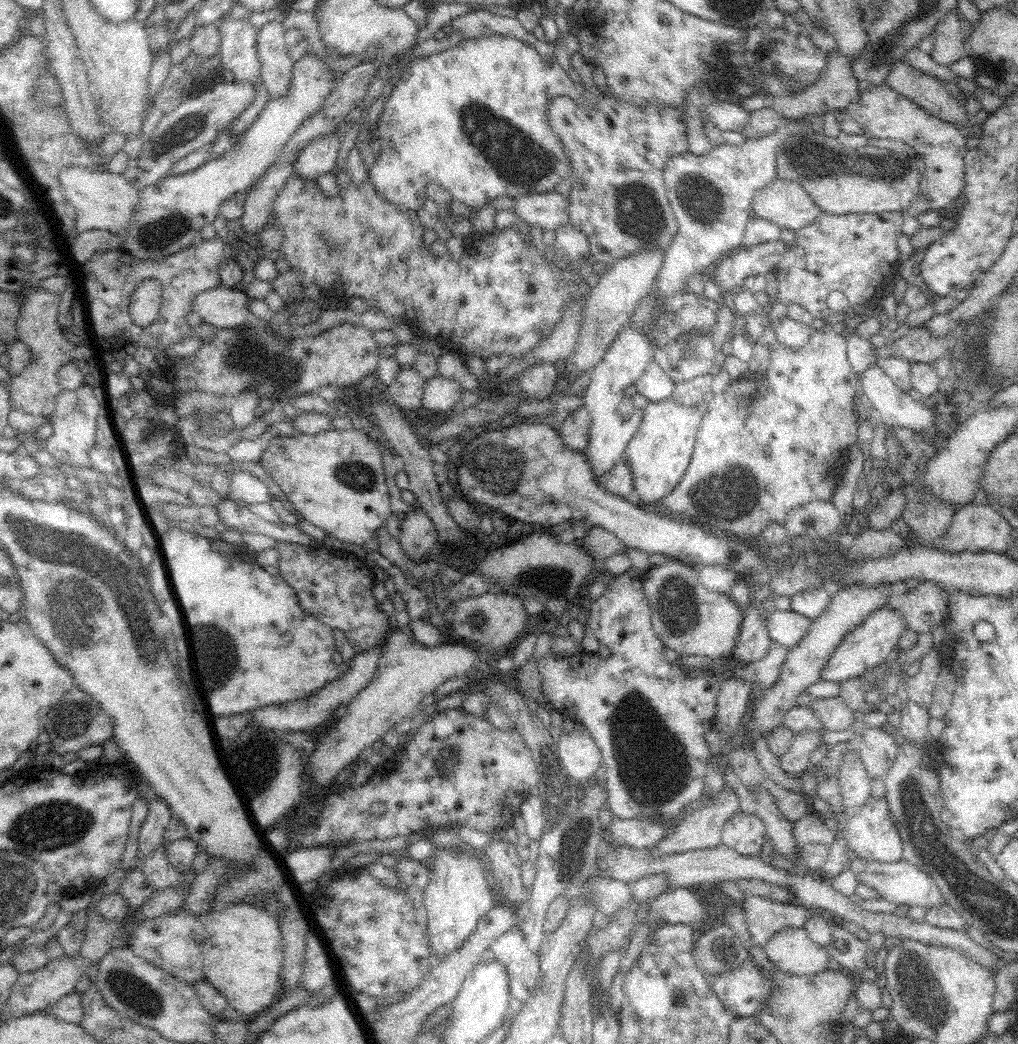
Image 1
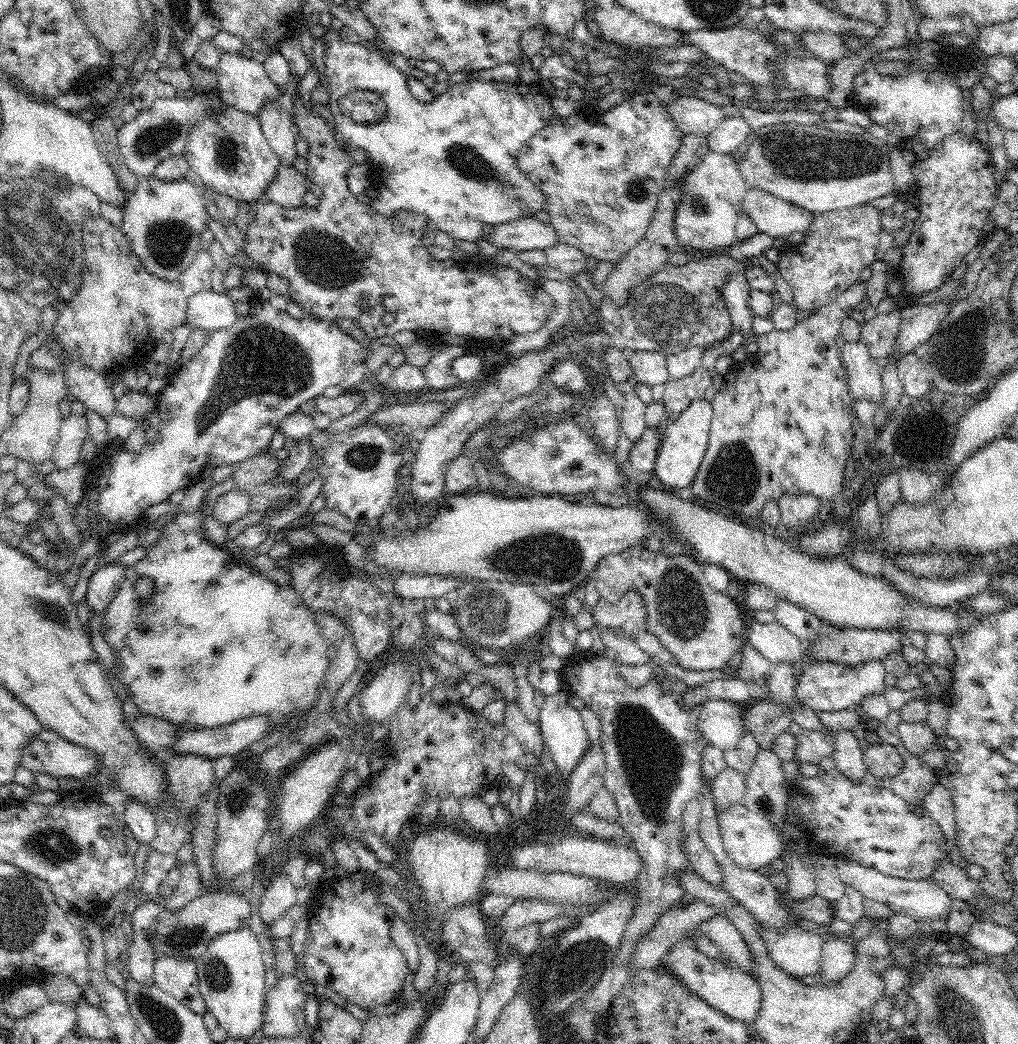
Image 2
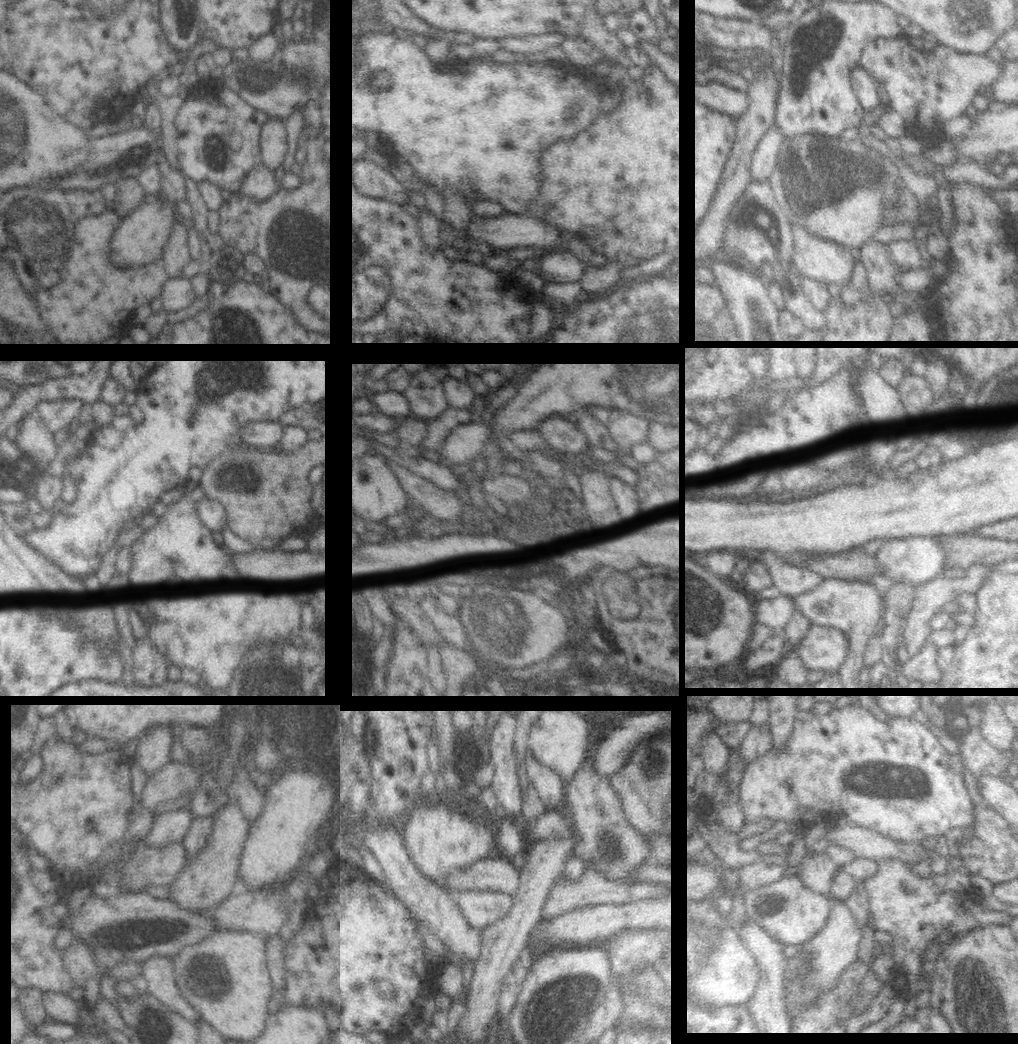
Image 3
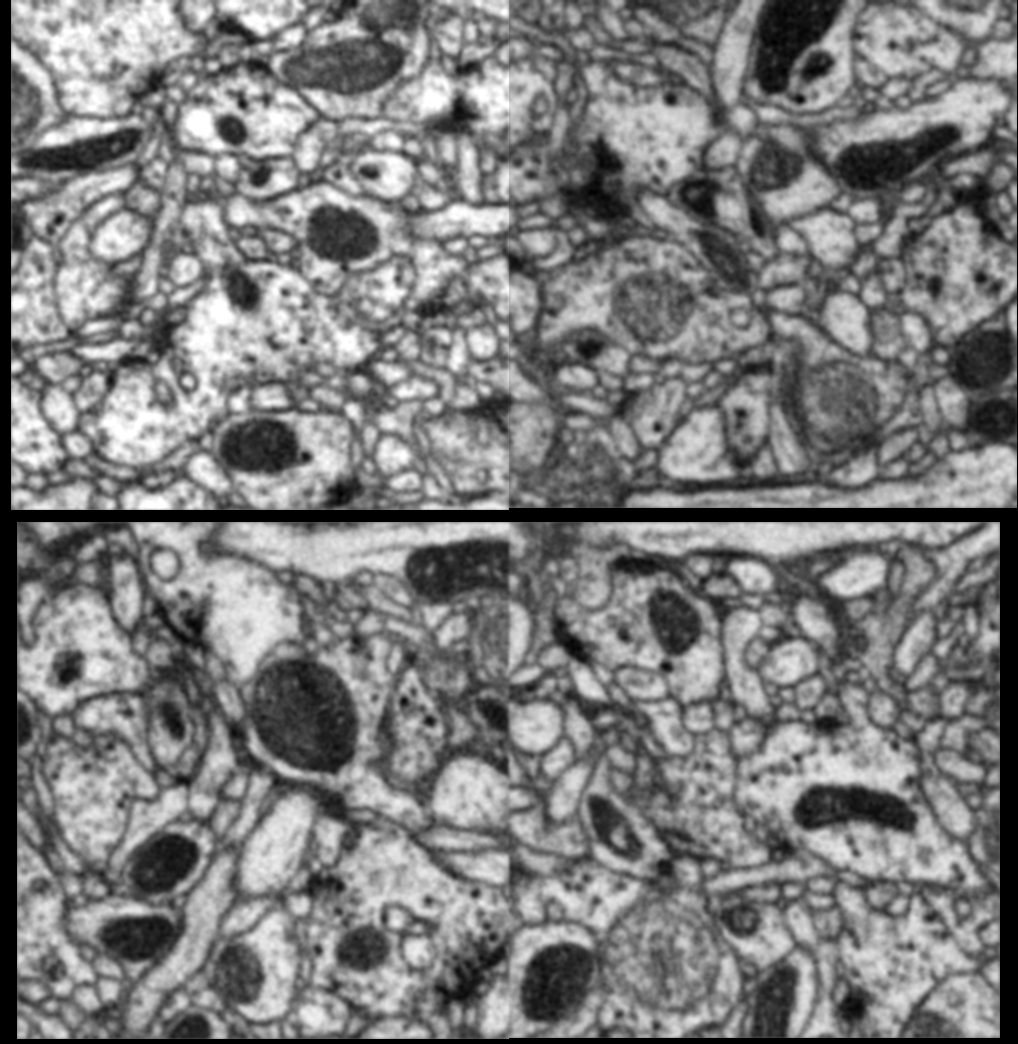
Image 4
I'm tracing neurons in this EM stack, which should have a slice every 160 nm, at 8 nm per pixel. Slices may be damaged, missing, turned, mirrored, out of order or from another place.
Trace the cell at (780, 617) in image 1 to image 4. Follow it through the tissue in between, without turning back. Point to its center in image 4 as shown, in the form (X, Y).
(741, 626)

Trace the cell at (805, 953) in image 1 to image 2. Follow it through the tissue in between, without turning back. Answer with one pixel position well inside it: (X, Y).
(798, 951)

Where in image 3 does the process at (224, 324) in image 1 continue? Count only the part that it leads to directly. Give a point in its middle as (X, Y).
(176, 295)

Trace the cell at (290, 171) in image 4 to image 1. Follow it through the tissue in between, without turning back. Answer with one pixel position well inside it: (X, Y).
(319, 156)

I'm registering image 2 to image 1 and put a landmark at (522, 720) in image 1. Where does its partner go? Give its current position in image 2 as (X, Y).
(521, 708)

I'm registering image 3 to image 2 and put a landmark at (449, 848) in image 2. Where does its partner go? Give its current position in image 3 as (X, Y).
(447, 867)

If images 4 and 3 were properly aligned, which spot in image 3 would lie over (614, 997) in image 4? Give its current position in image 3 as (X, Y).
(609, 1027)

